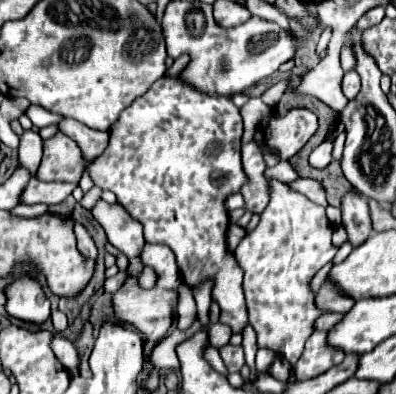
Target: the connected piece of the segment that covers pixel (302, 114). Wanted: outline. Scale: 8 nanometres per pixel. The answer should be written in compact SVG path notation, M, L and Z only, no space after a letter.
M294 108L284 116L268 116L266 120L266 144L276 148L282 160L294 156L308 138L316 132L318 120L306 108Z

